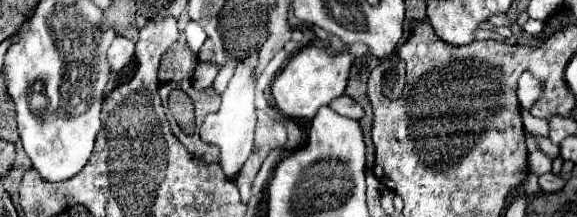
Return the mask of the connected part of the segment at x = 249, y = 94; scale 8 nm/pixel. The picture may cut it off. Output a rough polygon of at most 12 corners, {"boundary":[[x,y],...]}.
{"boundary":[[239,63],[199,129],[229,179],[253,151],[255,69]]}

